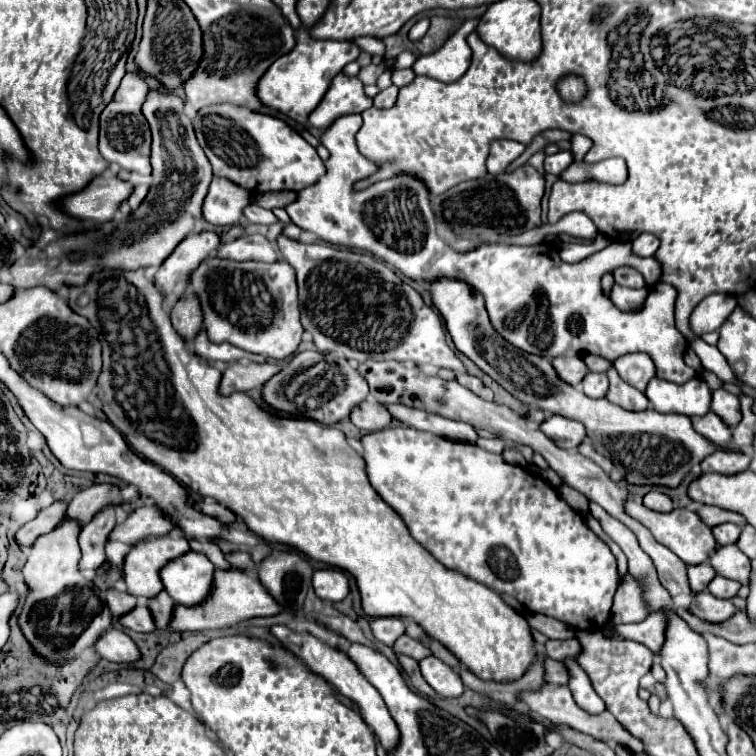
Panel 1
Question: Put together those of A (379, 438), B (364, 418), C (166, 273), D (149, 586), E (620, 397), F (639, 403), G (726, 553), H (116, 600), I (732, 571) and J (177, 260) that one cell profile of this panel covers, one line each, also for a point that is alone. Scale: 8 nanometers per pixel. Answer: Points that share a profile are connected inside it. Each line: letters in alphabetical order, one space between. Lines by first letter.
A
B
C J
D
E F
G I
H

